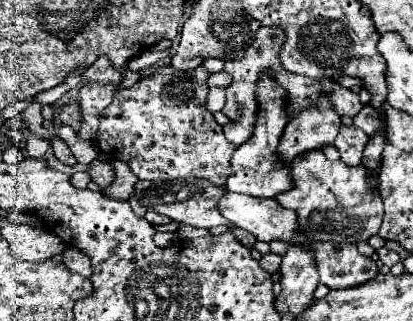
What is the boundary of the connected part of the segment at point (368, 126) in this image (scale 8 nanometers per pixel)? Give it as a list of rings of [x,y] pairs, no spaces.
[[[363,105],[363,109],[353,117],[353,121],[355,121],[355,127],[363,129],[367,135],[373,135],[375,129],[381,127],[379,115],[377,115],[377,111],[371,105]]]

